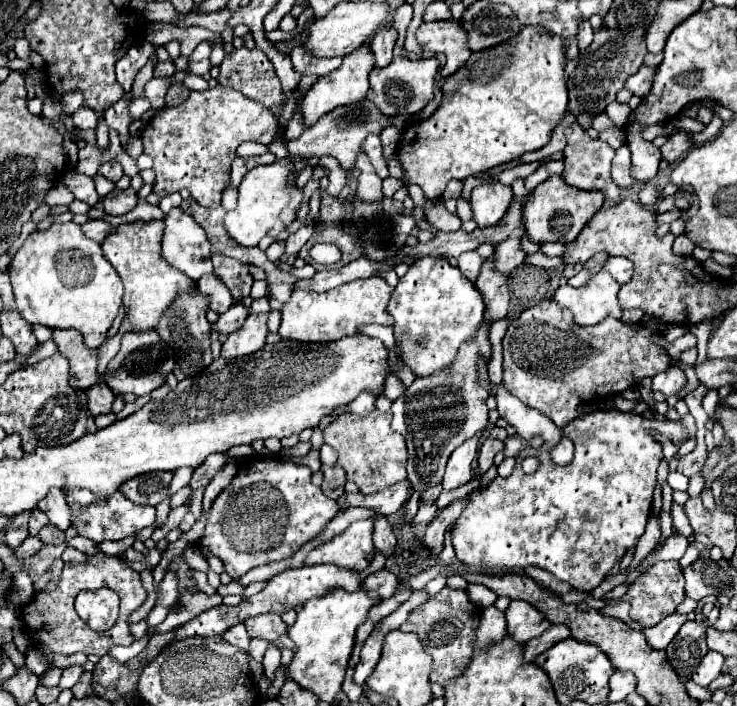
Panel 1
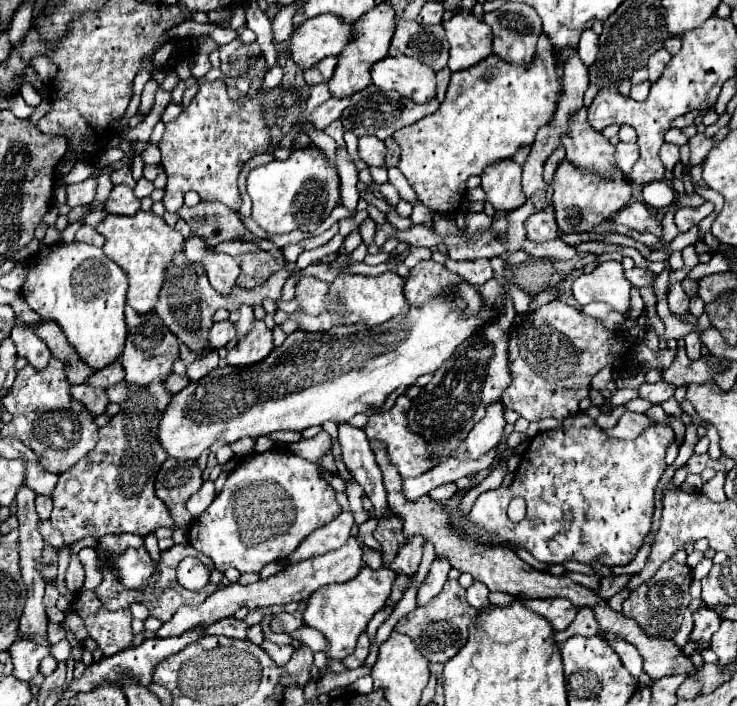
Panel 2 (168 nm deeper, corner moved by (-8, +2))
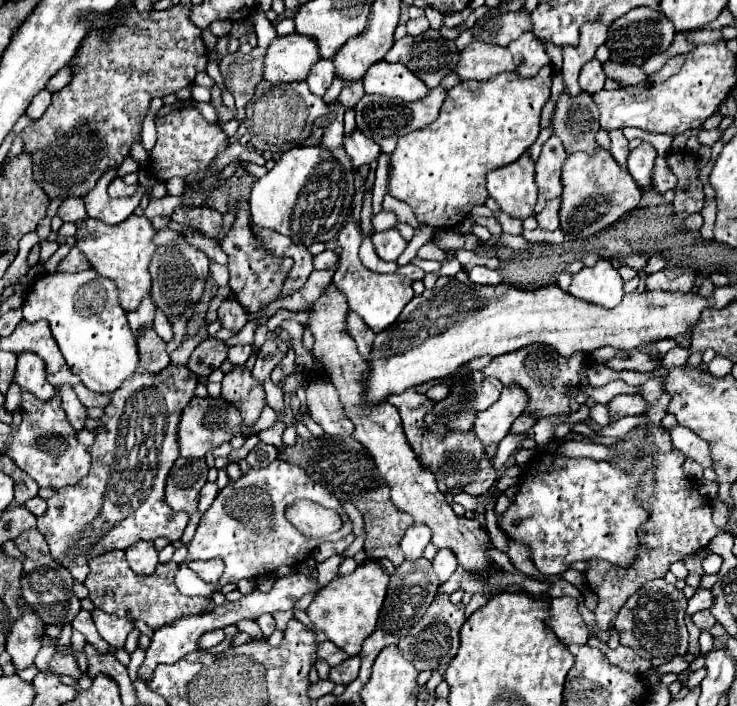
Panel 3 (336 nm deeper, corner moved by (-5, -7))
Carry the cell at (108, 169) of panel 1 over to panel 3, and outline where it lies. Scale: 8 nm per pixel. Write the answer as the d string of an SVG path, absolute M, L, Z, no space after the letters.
M115 178L111 184L109 184L109 196L131 196L131 192L137 190L137 184L129 186L123 182L123 178Z

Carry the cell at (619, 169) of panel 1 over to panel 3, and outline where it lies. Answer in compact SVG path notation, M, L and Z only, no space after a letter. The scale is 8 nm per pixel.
M611 130L609 132L611 138L611 154L617 160L617 164L621 168L627 166L627 156L629 156L629 148L627 148L627 138L621 134L621 130Z

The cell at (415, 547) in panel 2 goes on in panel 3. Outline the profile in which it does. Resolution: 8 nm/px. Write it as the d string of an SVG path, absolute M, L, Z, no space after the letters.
M425 524L409 526L409 530L401 540L401 550L405 554L405 560L419 560L429 542L431 542L431 532Z

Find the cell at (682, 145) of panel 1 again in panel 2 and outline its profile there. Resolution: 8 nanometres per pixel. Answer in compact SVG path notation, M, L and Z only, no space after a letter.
M664 143L664 145L662 145L662 149L660 149L660 159L662 159L662 163L664 163L664 167L666 167L668 171L672 171L672 169L674 169L674 165L680 161L678 149L680 149L680 147L670 145L670 143Z

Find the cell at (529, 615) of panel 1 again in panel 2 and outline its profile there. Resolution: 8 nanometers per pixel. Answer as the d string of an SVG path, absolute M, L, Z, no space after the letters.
M526 599L524 605L546 617L556 631L564 631L576 617L578 609L568 599Z

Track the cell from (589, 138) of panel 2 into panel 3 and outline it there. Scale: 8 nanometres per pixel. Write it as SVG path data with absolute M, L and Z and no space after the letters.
M565 92L559 96L553 114L553 132L561 138L565 152L585 152L593 156L597 152L595 134L599 130L599 110L591 94L581 92L569 98Z

